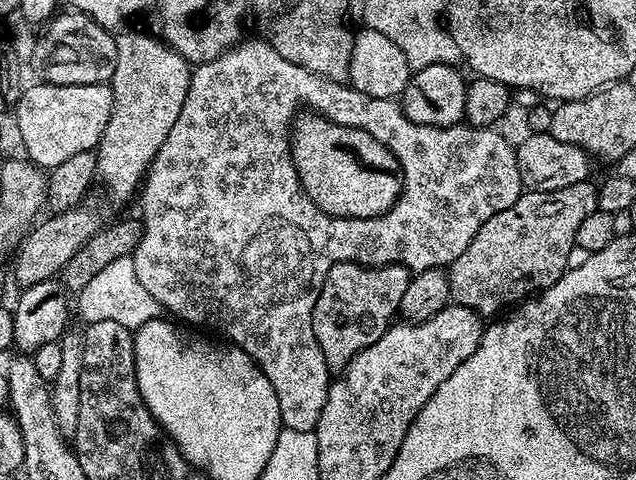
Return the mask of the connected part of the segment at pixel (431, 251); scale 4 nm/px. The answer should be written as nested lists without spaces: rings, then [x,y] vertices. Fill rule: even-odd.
[[[247,39],[241,40],[239,43],[232,46],[231,49],[226,50],[218,59],[214,59],[210,63],[205,65],[197,65],[192,70],[192,78],[190,79],[190,87],[186,91],[186,103],[182,103],[182,115],[178,115],[178,120],[174,122],[174,127],[170,127],[170,135],[166,135],[166,143],[162,143],[162,147],[156,152],[156,157],[152,161],[152,166],[148,169],[148,175],[142,182],[142,188],[138,193],[138,202],[140,201],[140,209],[144,212],[142,214],[142,222],[144,230],[142,231],[141,241],[138,243],[135,250],[131,254],[132,262],[134,263],[134,271],[138,275],[138,283],[142,283],[142,287],[146,287],[146,291],[150,291],[150,295],[154,295],[154,299],[160,304],[161,310],[173,313],[173,318],[181,317],[181,322],[187,323],[192,327],[200,327],[196,325],[221,325],[224,328],[224,333],[231,344],[237,345],[242,351],[246,351],[246,355],[250,355],[253,361],[256,362],[258,368],[264,372],[266,379],[270,379],[270,387],[274,387],[274,395],[278,395],[278,411],[280,412],[280,423],[285,429],[293,429],[294,431],[306,431],[307,433],[315,430],[318,419],[322,415],[322,407],[326,407],[326,395],[328,394],[328,386],[330,384],[330,370],[326,359],[322,355],[322,347],[318,347],[318,339],[314,335],[312,330],[312,312],[314,311],[314,303],[318,299],[318,291],[322,287],[322,283],[326,279],[326,271],[330,271],[330,267],[334,267],[338,263],[343,261],[353,261],[359,265],[405,265],[408,270],[413,274],[421,273],[427,269],[439,269],[441,267],[447,267],[452,264],[454,259],[458,259],[458,255],[462,255],[462,251],[466,251],[466,247],[470,247],[470,239],[474,239],[474,235],[478,235],[478,227],[482,227],[482,223],[486,223],[486,219],[490,219],[494,215],[498,215],[498,211],[506,211],[506,207],[510,207],[520,197],[522,192],[522,186],[520,181],[524,184],[525,190],[534,193],[545,193],[546,191],[558,191],[562,187],[570,187],[574,183],[582,183],[583,181],[589,180],[590,174],[588,172],[592,169],[594,164],[593,158],[589,153],[586,152],[582,147],[578,147],[574,143],[562,143],[558,139],[554,139],[552,134],[546,133],[533,133],[527,134],[528,138],[517,147],[516,153],[512,150],[512,145],[499,133],[499,128],[476,128],[467,123],[461,123],[458,125],[451,125],[450,127],[426,127],[425,125],[419,125],[414,123],[410,119],[406,119],[404,109],[400,106],[399,100],[396,99],[378,99],[374,95],[366,95],[362,91],[353,89],[351,84],[342,81],[331,81],[326,79],[322,75],[314,75],[310,71],[306,71],[306,67],[298,67],[298,63],[290,63],[290,59],[282,59],[282,55],[278,55],[278,51],[274,51],[274,47],[269,45],[267,41],[263,39],[255,39],[256,41],[247,41]],[[300,101],[316,101],[314,105],[315,112],[319,113],[321,117],[326,118],[328,121],[333,121],[339,125],[345,125],[346,127],[358,127],[362,131],[366,131],[370,135],[374,135],[374,139],[378,139],[383,145],[385,145],[391,153],[396,156],[396,162],[400,164],[400,172],[402,174],[402,184],[400,187],[400,197],[395,203],[388,208],[381,217],[331,217],[326,211],[322,211],[312,200],[310,200],[304,193],[304,188],[300,186],[300,180],[298,179],[298,171],[294,167],[294,159],[292,158],[292,142],[290,140],[290,126],[298,116],[298,110],[301,108]]]

